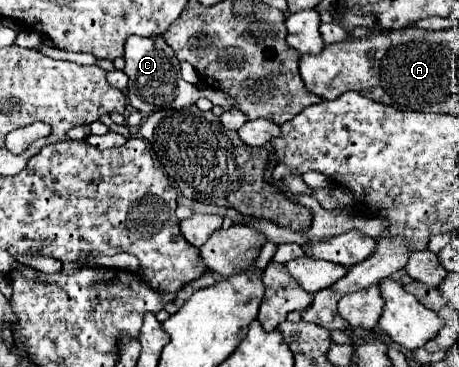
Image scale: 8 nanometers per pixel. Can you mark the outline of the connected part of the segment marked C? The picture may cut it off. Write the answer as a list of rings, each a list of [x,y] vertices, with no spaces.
[[[131,35],[125,43],[125,69],[123,71],[129,77],[129,83],[127,83],[129,105],[143,115],[149,115],[153,111],[167,109],[167,107],[181,109],[195,103],[201,97],[195,85],[183,81],[179,73],[181,71],[179,61],[163,37],[143,39],[143,37]]]

